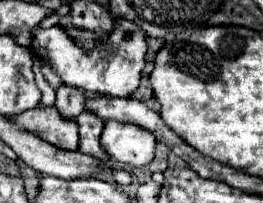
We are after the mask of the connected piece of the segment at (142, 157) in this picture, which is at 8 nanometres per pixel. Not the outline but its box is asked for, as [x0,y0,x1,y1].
[101,120,157,168]

